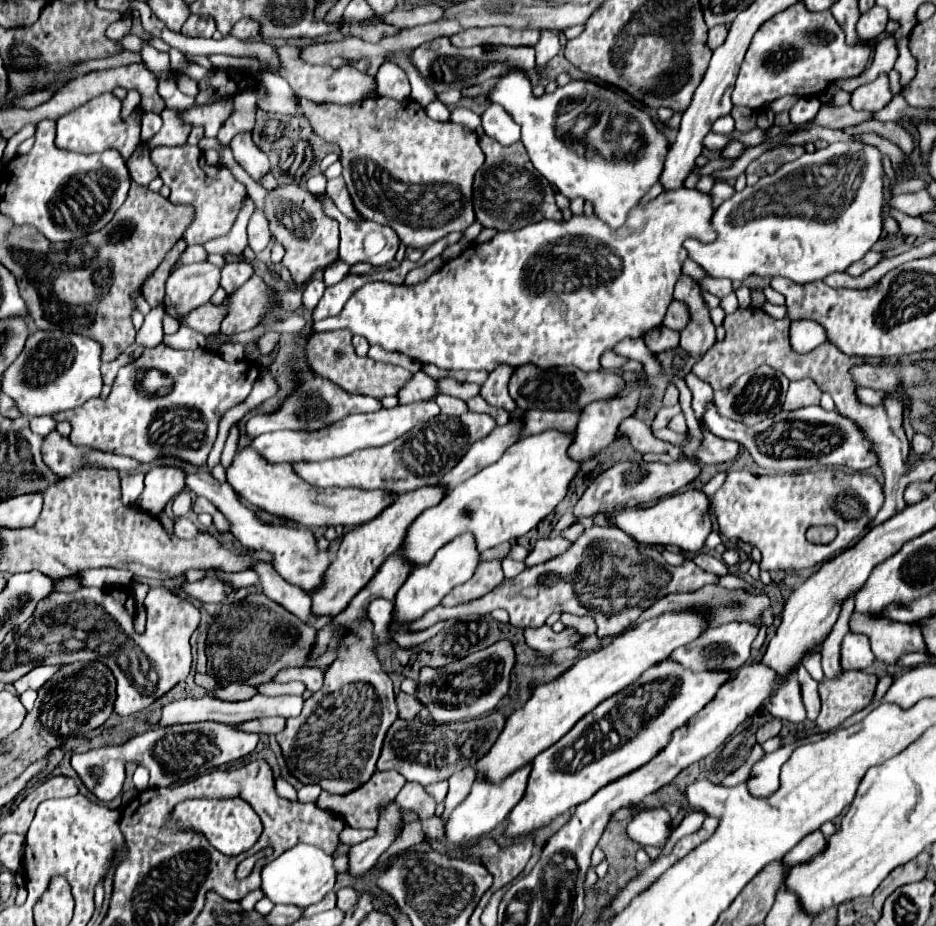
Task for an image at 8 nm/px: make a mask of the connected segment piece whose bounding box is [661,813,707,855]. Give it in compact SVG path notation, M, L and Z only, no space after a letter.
M691 813L691 815L687 815L683 821L681 821L681 825L673 831L673 835L670 835L665 847L662 849L661 855L667 855L667 853L671 853L671 849L673 849L675 845L675 841L679 841L681 837L685 837L685 835L691 835L691 833L695 833L695 831L699 831L701 829L701 825L703 825L703 821L705 821L705 813Z

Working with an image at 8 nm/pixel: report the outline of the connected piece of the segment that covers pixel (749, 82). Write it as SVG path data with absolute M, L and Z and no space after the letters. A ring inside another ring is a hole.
M799 1L771 17L753 35L733 87L733 105L763 111L765 105L785 95L823 93L835 79L857 77L867 67L869 55L871 47L867 43L857 43L853 47L845 43L843 29L837 25L831 11L813 13Z

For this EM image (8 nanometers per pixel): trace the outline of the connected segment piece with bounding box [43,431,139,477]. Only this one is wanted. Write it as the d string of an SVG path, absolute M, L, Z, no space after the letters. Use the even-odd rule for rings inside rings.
M51 431L51 435L43 439L43 463L47 463L47 467L51 467L51 471L55 471L55 475L59 477L67 477L83 465L117 471L133 471L139 467L139 463L129 457L103 453L91 447L75 447L57 431Z

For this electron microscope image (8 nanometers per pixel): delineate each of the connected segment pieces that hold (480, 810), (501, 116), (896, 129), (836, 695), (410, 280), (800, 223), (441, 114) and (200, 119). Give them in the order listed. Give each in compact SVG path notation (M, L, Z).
M531 763L523 765L519 771L513 771L507 779L503 779L499 783L491 783L487 777L477 777L471 793L465 797L465 801L461 805L455 807L455 811L451 813L451 817L447 821L447 841L455 847L463 847L463 843L477 841L479 837L493 831L501 821L507 819L511 809L521 801L529 773L531 773Z
M491 103L487 105L489 109L483 111L481 115L481 125L489 137L499 141L501 145L513 145L515 141L521 139L521 127L511 119L511 115L505 113L503 107Z
M865 121L855 127L847 127L847 133L877 133L891 143L895 143L905 155L911 155L915 149L913 137L899 123L881 123L881 121Z
M843 671L843 675L837 675L835 679L821 679L819 681L819 697L821 697L819 719L815 719L815 727L811 731L803 729L795 735L795 739L803 739L805 735L813 735L813 733L835 731L853 713L863 711L865 707L871 705L873 695L875 695L875 685L877 685L877 677L863 671Z
M435 257L431 263L425 263L425 265L421 265L421 267L417 267L417 269L413 269L407 277L405 277L405 283L407 285L413 285L413 283L419 283L419 281L423 281L423 279L427 279L433 271L437 271L439 267L443 265L443 261L441 261L441 257Z
M831 143L827 149L803 153L799 159L785 163L773 175L761 177L753 187L745 187L743 191L733 193L715 209L715 215L711 217L717 239L707 245L699 243L697 239L687 239L687 243L683 243L689 259L707 271L709 277L727 277L737 283L745 281L749 275L781 275L793 283L813 283L825 279L831 273L847 271L847 267L859 261L881 237L883 165L879 149L871 145L863 147L863 155L867 155L867 171L863 171L863 183L859 183L859 191L855 191L855 203L851 203L851 207L847 207L847 211L843 211L835 223L811 223L811 219L775 219L775 215L751 215L751 203L747 203L747 199L751 199L759 187L767 187L767 183L779 183L783 175L791 175L791 171L799 171L799 167L807 167L807 163L827 163L827 159L835 159L835 155L851 151L851 147L855 147L855 143Z
M435 99L431 105L427 105L425 111L427 111L427 115L429 115L431 119L437 119L437 121L449 121L449 109L447 109L447 105L443 105L443 103L437 101L437 99Z
M221 99L221 101L215 101L211 105L191 107L191 109L183 111L181 117L183 117L185 123L205 127L205 135L207 137L215 137L217 131L219 131L219 127L227 121L227 117L229 117L231 111L233 111L231 99Z

